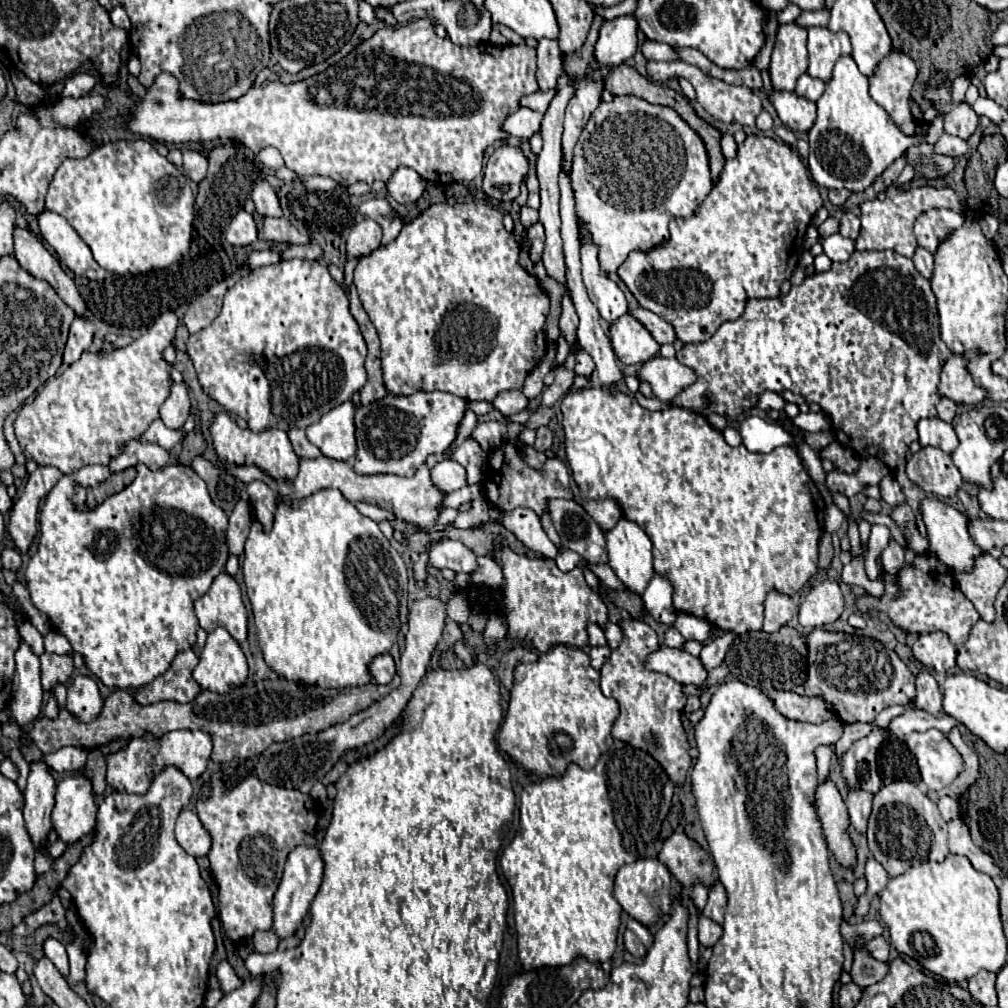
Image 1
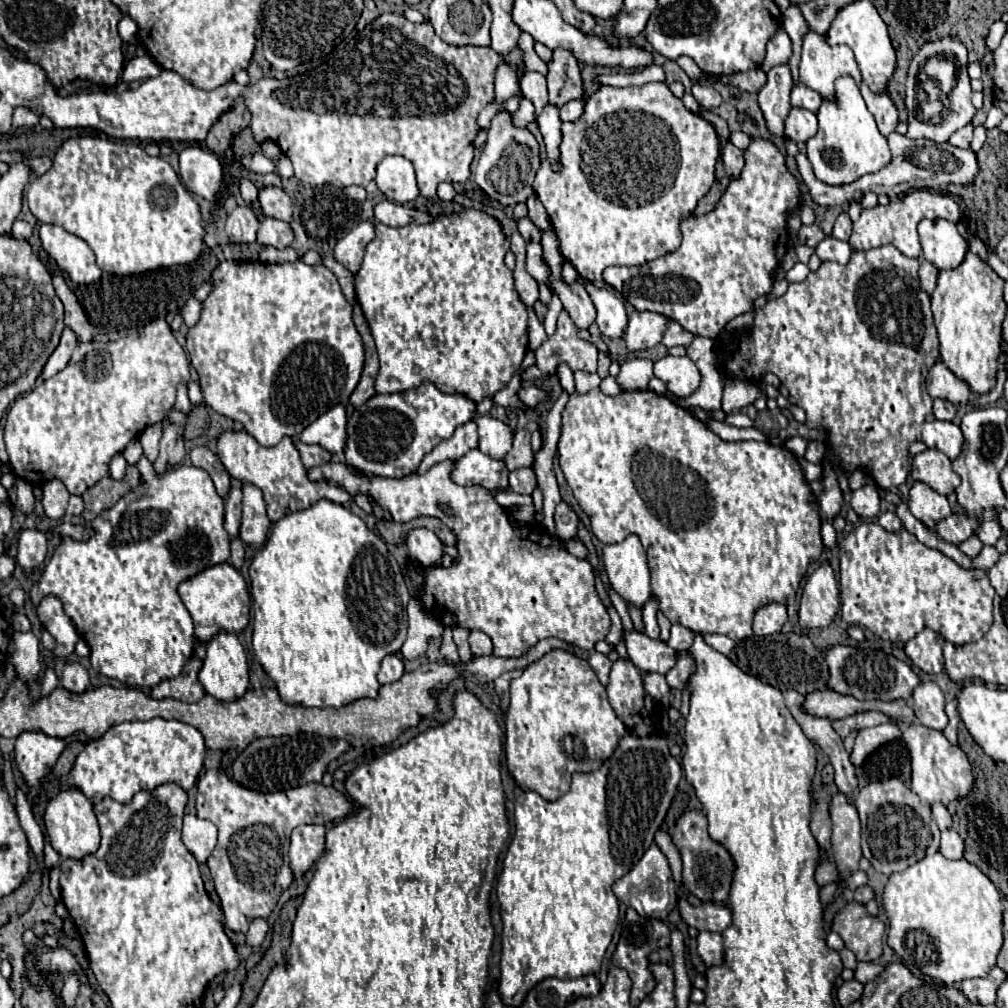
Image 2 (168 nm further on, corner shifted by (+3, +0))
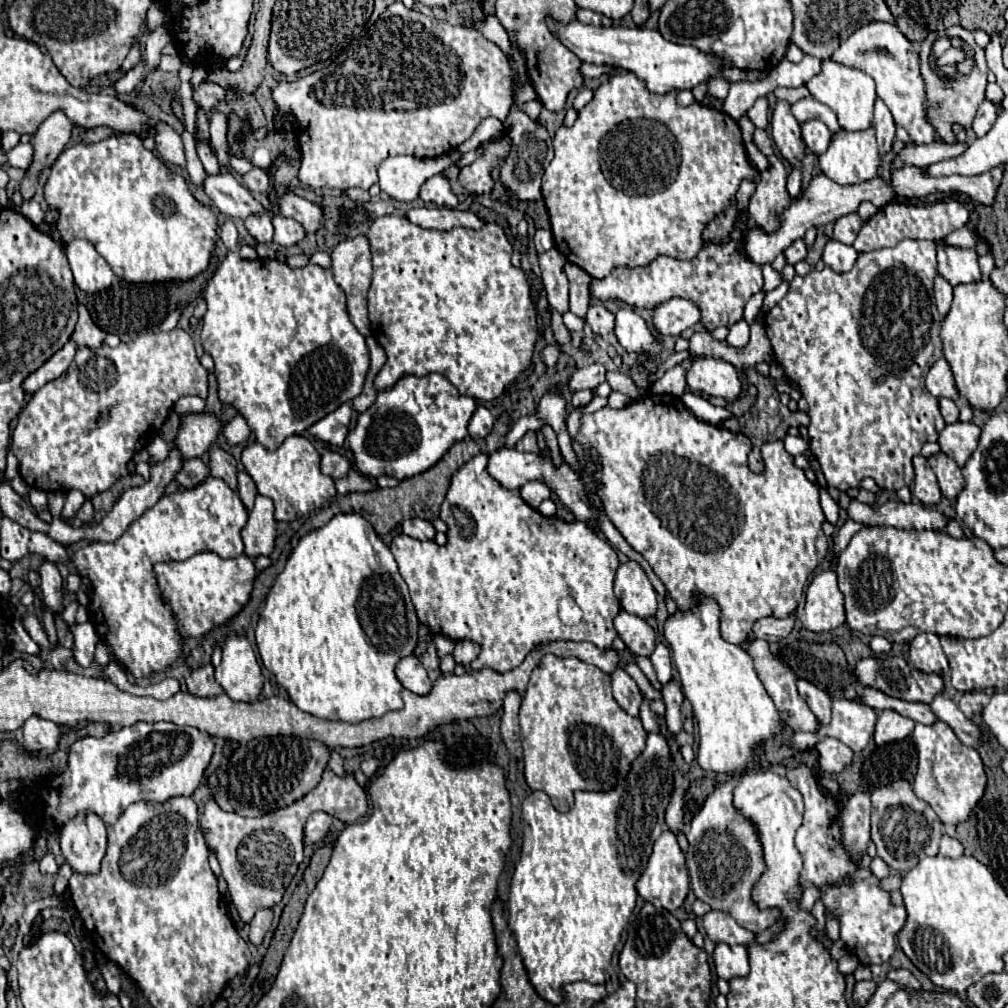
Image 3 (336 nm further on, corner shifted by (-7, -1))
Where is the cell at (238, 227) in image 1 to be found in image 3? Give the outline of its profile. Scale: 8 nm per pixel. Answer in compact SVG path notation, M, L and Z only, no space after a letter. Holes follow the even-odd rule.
M253 213L245 219L245 227L249 231L249 235L257 241L257 243L271 243L273 237L273 225L271 225L271 217L269 213Z

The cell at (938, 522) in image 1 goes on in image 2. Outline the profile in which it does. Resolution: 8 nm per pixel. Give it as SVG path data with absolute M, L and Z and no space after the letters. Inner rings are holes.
M913 482L911 490L909 490L909 510L925 526L933 526L935 522L939 522L951 514L947 498L937 494L933 488L929 488L923 482Z

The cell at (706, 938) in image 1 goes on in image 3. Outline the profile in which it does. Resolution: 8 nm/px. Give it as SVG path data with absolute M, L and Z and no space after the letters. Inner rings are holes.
M717 943L713 951L713 963L717 975L727 981L731 977L743 977L745 973L749 973L749 959L745 953L745 945Z

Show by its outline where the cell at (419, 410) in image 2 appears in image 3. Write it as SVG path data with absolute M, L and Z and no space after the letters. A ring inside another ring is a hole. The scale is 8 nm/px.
M439 373L427 377L403 377L391 391L379 393L373 407L359 415L347 445L361 473L407 479L431 469L457 441L467 437L467 423L477 401L463 397Z

